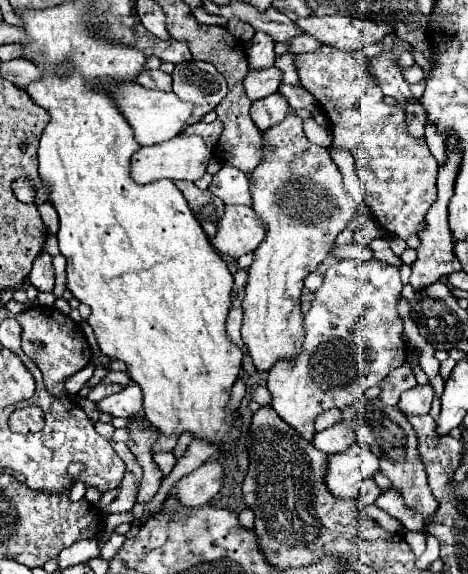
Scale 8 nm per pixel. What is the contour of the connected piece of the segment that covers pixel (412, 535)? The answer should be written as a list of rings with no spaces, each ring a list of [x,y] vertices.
[[[406,531],[406,533],[404,533],[404,539],[408,541],[408,545],[412,547],[412,551],[414,551],[416,557],[420,557],[420,555],[424,553],[426,537],[422,535],[422,531],[420,531],[420,533],[418,533],[418,531]]]

